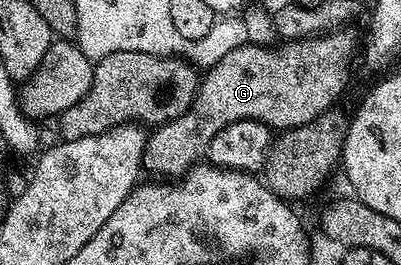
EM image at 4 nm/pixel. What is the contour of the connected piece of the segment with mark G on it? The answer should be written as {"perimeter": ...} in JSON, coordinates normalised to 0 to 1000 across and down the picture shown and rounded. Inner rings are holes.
{"perimeter":[[[855,102],[828,121],[768,136],[761,147],[721,147],[693,170],[656,174],[618,155],[601,158],[599,177],[566,192],[496,302],[496,332],[486,374],[451,426],[451,442],[399,464],[367,513],[367,558],[357,570],[357,630],[364,642],[401,645],[404,664],[441,668],[469,634],[494,619],[526,558],[531,517],[551,502],[571,472],[591,457],[628,449],[643,464],[663,464],[678,487],[713,487],[761,472],[833,400],[850,351],[875,298],[880,230],[895,177],[895,140],[875,113]]]}

